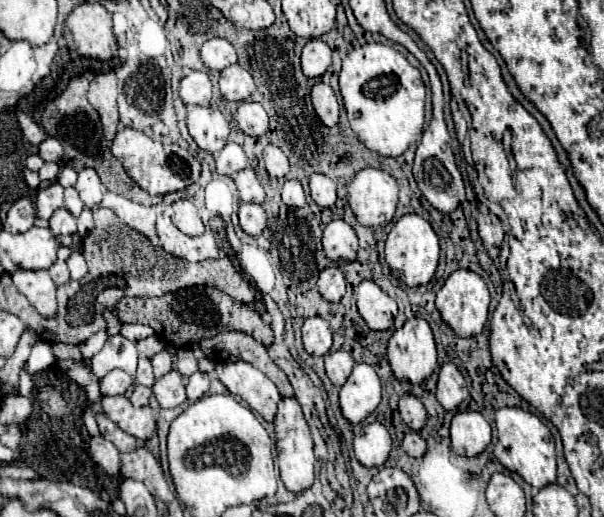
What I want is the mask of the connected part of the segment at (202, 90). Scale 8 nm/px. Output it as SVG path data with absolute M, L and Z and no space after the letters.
M191 71L187 77L181 79L179 85L179 97L185 105L201 105L207 107L211 101L211 81L207 73L201 71Z

